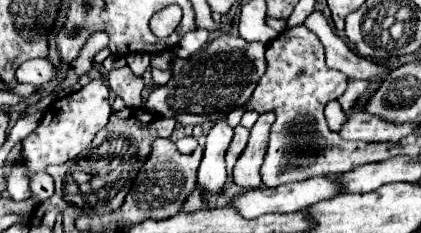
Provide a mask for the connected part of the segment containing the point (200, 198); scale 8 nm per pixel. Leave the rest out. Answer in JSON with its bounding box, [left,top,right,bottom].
[180,187,206,211]

